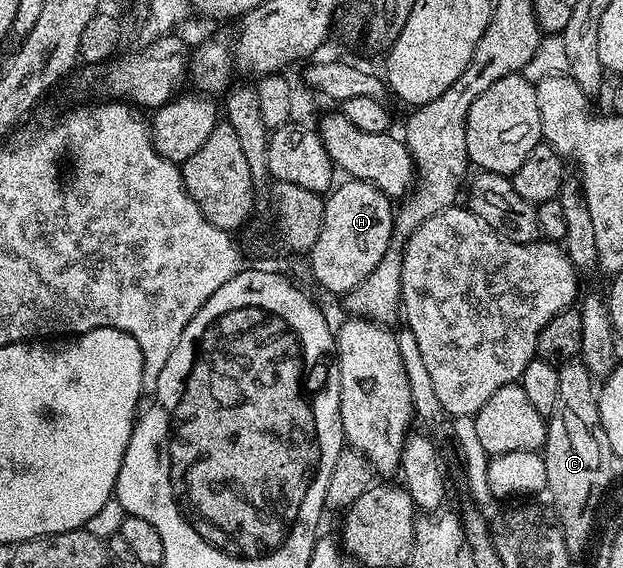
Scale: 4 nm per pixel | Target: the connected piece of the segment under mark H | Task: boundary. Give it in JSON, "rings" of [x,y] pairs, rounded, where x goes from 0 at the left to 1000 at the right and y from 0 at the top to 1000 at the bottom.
{"rings":[[[555,315],[551,320],[551,326],[538,324],[522,349],[514,414],[494,447],[506,491],[526,514],[543,516],[541,519],[565,512],[591,484],[597,484],[597,477],[604,477],[604,463],[616,456],[634,423],[636,368],[628,349],[616,345],[604,327],[589,319]]]}

